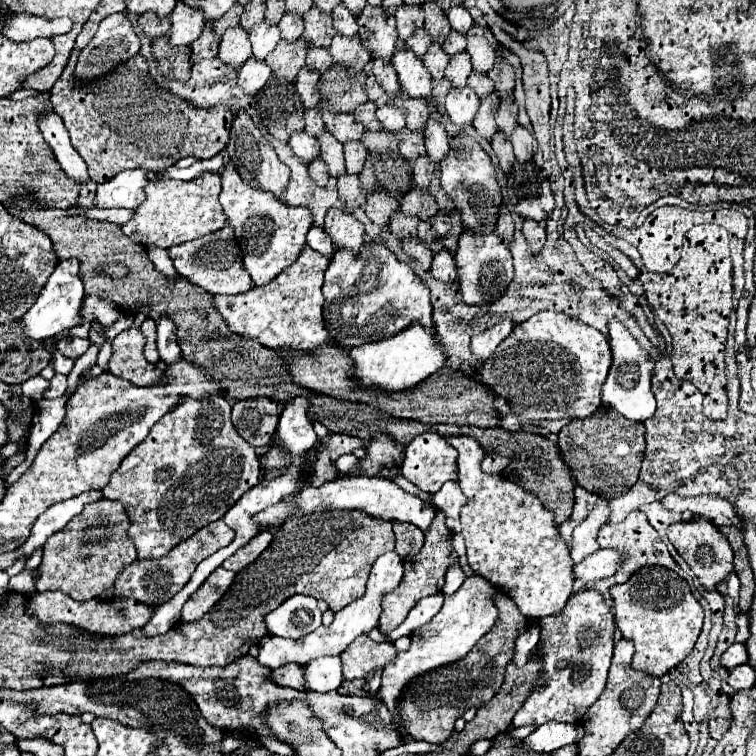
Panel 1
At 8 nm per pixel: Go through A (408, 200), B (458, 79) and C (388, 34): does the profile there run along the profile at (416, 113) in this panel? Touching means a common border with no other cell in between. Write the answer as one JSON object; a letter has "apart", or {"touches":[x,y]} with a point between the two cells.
{"A":"apart","B":"apart","C":"apart"}

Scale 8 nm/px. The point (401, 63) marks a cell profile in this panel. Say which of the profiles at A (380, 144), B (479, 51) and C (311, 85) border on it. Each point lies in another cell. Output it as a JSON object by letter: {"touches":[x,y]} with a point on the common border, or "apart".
{"A":"apart","B":"apart","C":"apart"}

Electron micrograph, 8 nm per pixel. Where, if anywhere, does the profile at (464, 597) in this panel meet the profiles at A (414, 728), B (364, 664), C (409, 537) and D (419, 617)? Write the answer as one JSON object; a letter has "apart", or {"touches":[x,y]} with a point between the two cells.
{"A":{"touches":[447,664]},"B":{"touches":[391,661]},"C":"apart","D":{"touches":[431,618]}}

